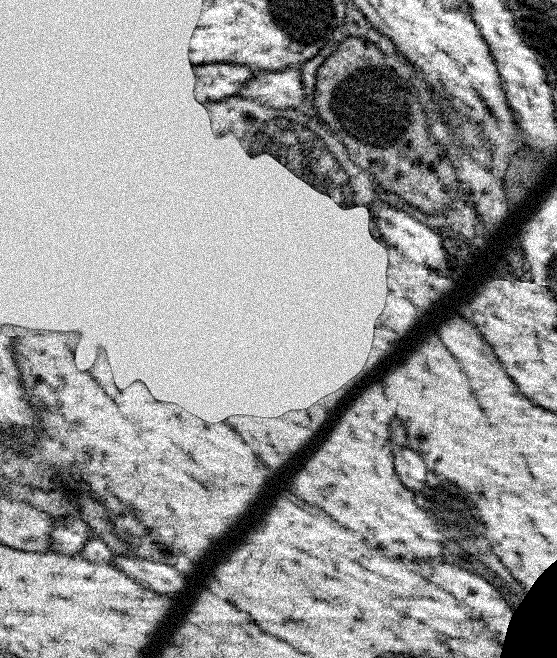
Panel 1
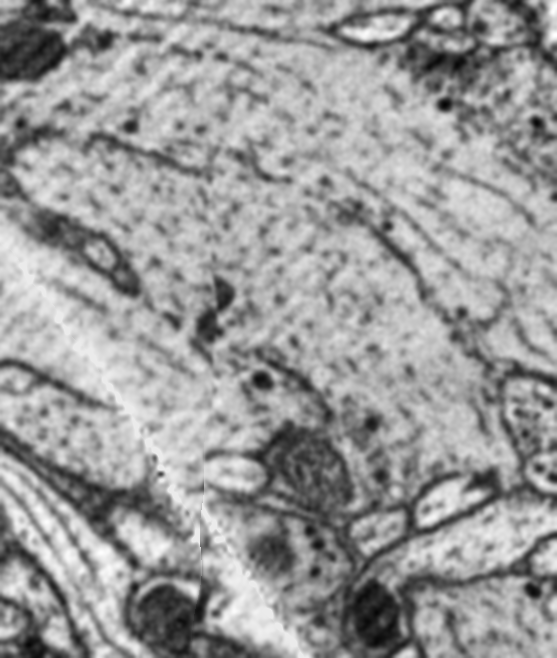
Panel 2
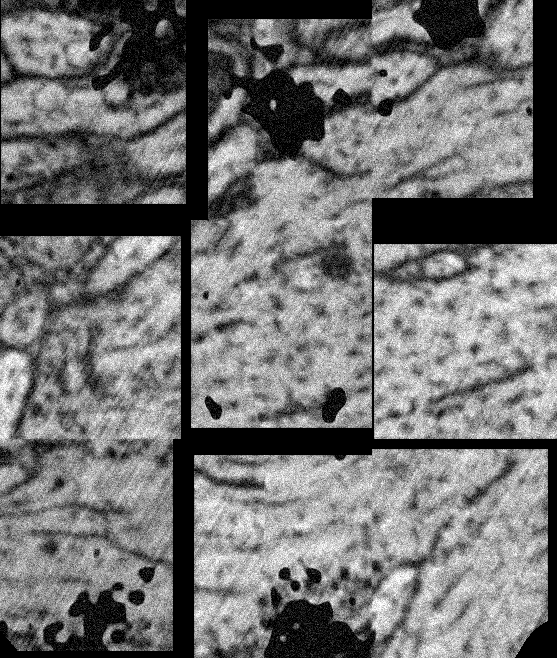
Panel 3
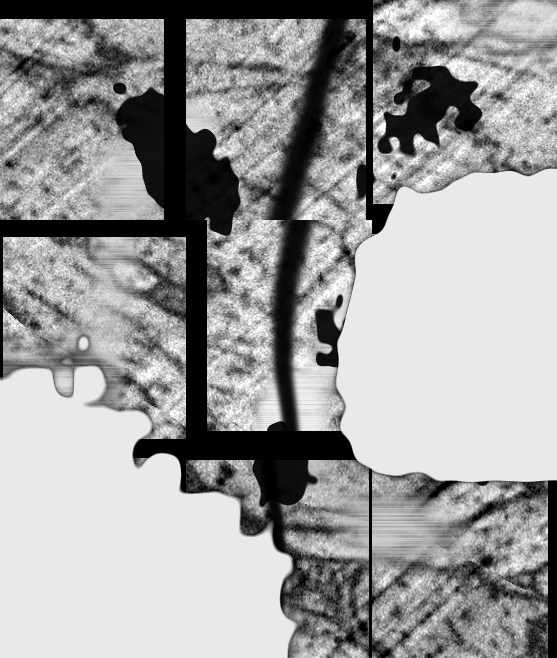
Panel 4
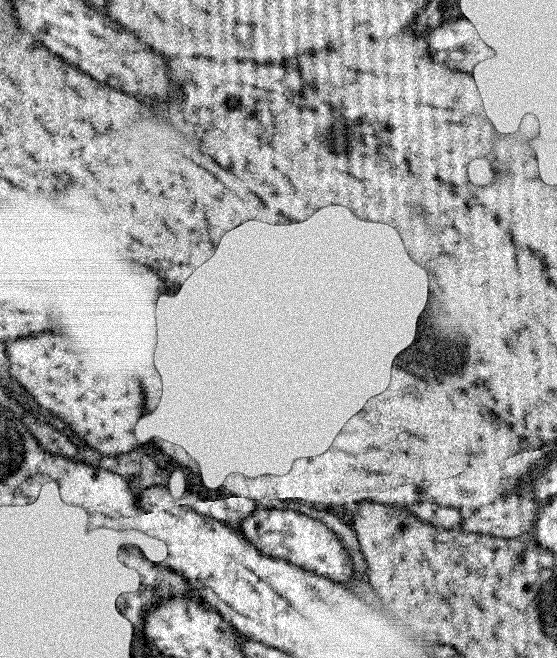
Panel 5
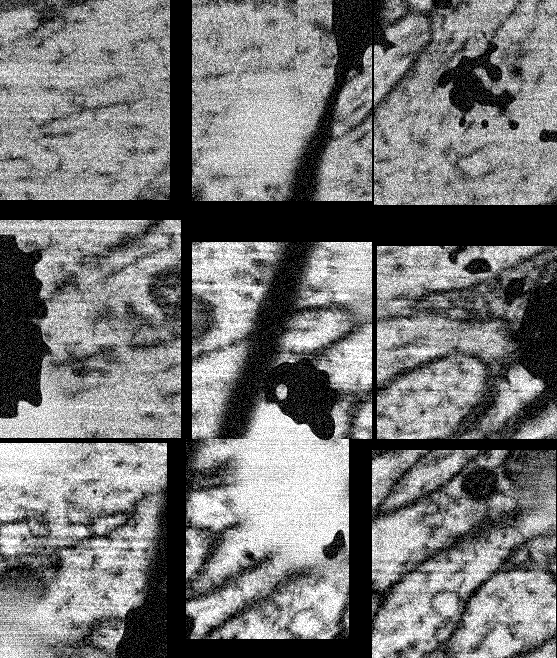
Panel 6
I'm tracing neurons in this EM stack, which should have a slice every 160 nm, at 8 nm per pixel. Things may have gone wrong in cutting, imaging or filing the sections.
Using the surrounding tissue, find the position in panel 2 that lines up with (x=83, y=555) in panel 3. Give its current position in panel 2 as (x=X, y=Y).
(x=554, y=296)

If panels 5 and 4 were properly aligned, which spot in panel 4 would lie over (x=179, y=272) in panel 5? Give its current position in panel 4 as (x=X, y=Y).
(x=223, y=253)

